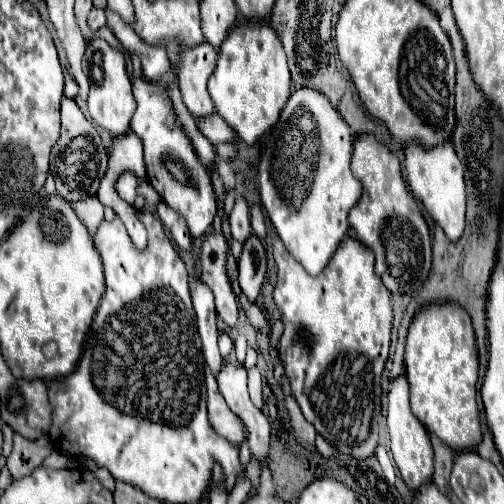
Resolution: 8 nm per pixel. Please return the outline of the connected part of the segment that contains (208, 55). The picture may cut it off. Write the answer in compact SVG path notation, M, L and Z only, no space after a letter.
M199 44L197 48L185 48L179 54L177 82L183 94L183 104L191 116L207 116L215 110L207 92L207 80L215 68L217 50L211 44Z

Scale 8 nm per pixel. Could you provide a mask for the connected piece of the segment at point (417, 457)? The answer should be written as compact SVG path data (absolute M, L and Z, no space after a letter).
M401 374L391 380L389 386L389 412L387 412L387 428L391 436L391 452L393 460L405 480L405 484L411 490L417 490L421 484L429 482L431 472L433 472L433 448L429 442L429 432L425 426L415 418L415 414L409 408L409 382Z

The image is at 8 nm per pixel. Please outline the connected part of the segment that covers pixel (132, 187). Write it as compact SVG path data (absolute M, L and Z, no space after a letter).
M123 174L117 180L117 192L119 192L119 196L123 200L127 200L127 204L133 204L133 208L135 208L135 200L139 196L137 194L137 186L139 186L139 182L137 182L137 178L133 174Z

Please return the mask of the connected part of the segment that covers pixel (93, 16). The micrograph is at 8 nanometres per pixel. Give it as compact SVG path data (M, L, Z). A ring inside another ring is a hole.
M93 8L91 14L89 14L89 26L93 30L99 30L107 24L107 18L105 18L105 10L103 8Z

